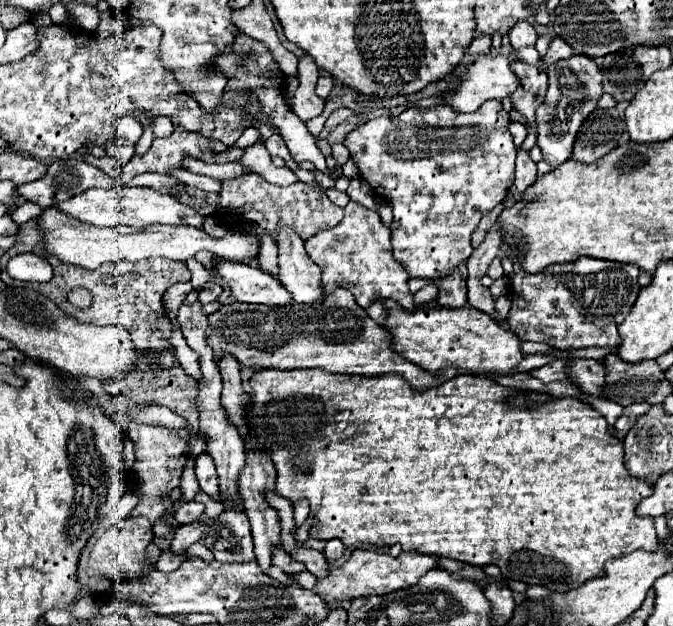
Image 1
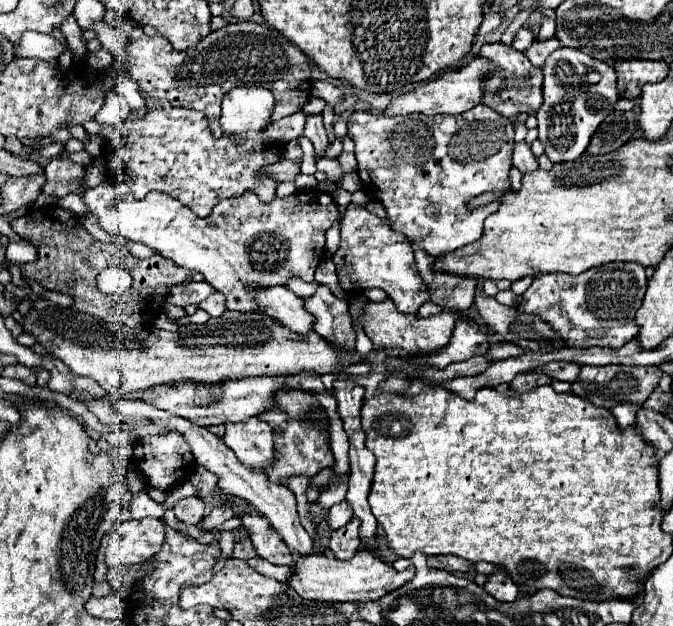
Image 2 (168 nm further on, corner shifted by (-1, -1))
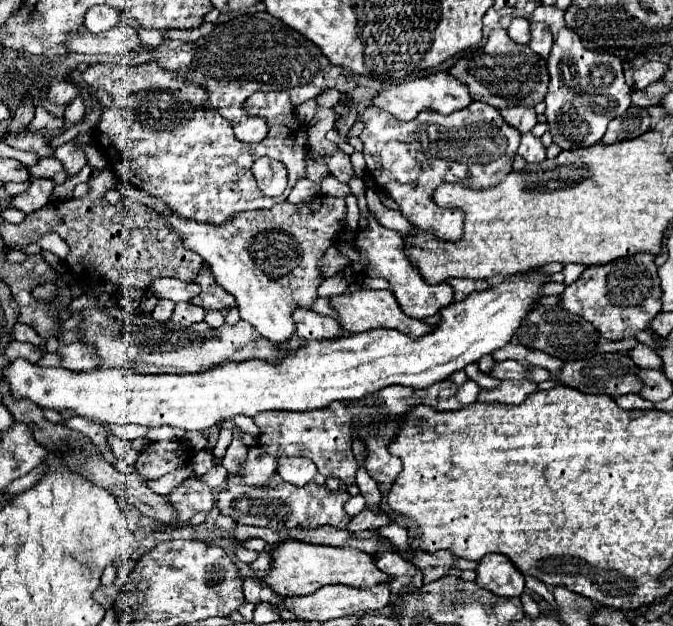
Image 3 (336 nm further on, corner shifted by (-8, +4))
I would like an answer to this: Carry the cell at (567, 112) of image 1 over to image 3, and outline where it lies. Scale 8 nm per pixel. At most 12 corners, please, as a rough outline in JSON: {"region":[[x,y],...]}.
{"region":[[564,10],[530,20],[554,36],[546,118],[562,150],[594,146],[632,90],[622,60],[592,52]]}

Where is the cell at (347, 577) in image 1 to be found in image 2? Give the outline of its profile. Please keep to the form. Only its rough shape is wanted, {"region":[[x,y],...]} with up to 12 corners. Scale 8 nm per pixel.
{"region":[[367,549],[299,557],[287,581],[303,599],[367,603],[403,587]]}

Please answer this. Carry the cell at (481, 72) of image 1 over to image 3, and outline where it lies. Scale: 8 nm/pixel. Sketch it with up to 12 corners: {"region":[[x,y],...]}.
{"region":[[448,72],[388,86],[372,98],[404,122],[420,110],[466,108],[466,86]]}

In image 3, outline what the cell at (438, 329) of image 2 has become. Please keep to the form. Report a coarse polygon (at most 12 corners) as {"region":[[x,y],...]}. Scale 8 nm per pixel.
{"region":[[358,288],[330,298],[350,334],[394,328],[410,338],[434,330],[406,316],[390,290]]}

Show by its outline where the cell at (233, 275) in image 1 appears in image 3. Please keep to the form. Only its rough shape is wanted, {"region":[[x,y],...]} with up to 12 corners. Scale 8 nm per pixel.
{"region":[[298,308],[296,334],[304,340],[336,340],[342,328],[334,318]]}

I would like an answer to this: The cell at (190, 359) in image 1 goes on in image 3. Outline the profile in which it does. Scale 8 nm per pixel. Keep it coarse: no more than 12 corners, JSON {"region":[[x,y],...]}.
{"region":[[234,434],[216,506],[246,526],[276,532],[344,530],[350,494],[274,472],[270,488],[238,484],[246,446]]}

